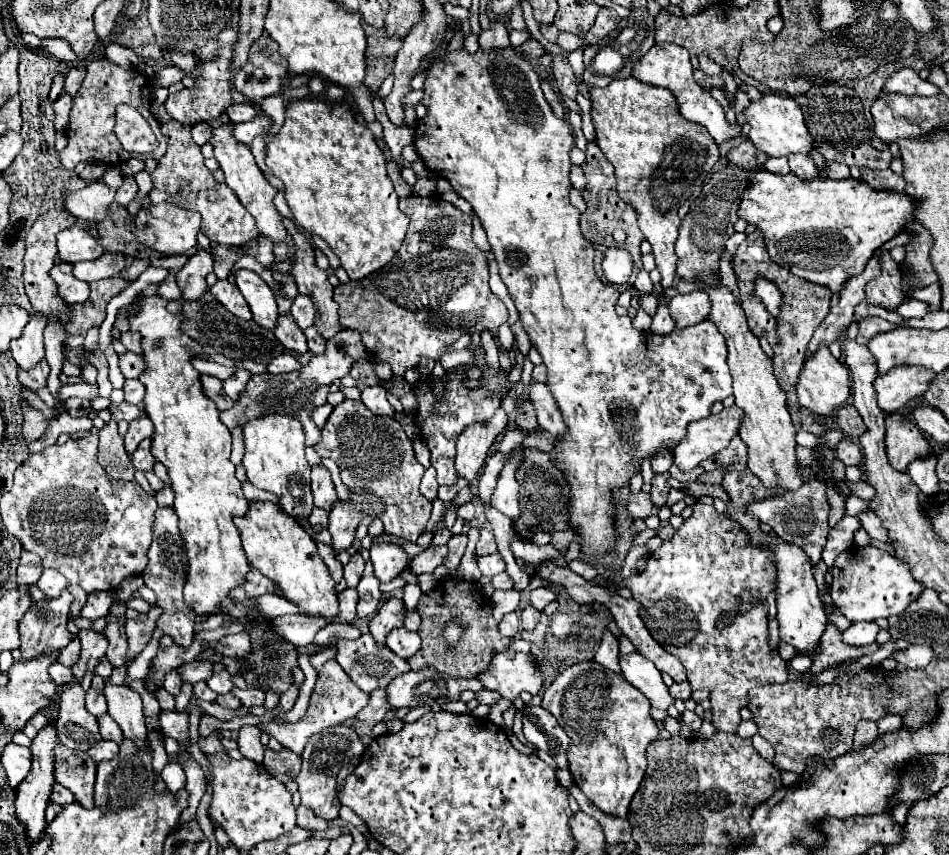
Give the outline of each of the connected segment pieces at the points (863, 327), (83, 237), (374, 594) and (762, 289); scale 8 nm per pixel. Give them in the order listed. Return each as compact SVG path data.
M864 318L864 320L860 322L860 334L862 334L866 340L870 340L874 334L890 332L890 330L894 330L894 328L896 328L896 324L890 324L890 322L886 322L886 320L882 320L882 318Z
M78 224L58 234L58 256L62 262L76 264L82 260L96 260L100 254L104 254L100 242Z
M368 560L366 562L366 570L362 574L362 580L358 584L358 594L360 594L360 600L358 600L358 616L370 616L378 610L378 604L380 604L380 582L376 580L374 576L374 570L372 570L372 562Z
M758 278L756 286L754 286L756 296L760 298L760 302L766 306L768 314L778 320L780 314L780 306L782 306L782 292L778 290L778 286L766 278Z

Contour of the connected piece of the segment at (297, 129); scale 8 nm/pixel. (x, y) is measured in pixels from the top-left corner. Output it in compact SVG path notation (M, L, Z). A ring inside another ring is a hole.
M296 100L296 102L292 102L292 104L286 108L284 126L280 128L276 140L272 140L272 142L268 144L268 150L266 150L266 164L268 164L268 168L284 182L284 196L286 196L286 202L288 202L288 206L290 206L290 210L292 210L296 222L302 224L310 234L318 234L320 238L324 238L324 240L330 244L330 248L334 250L334 254L340 258L342 268L348 272L350 280L362 280L362 278L366 278L368 274L372 274L372 272L376 272L378 268L386 266L386 264L394 258L394 254L400 250L400 244L402 244L402 240L404 240L404 234L406 234L406 230L408 230L408 222L410 222L410 220L408 220L408 216L406 216L404 212L398 210L398 196L396 196L396 192L394 192L392 180L390 180L388 174L386 174L386 158L384 158L382 150L378 148L378 144L376 144L376 140L374 140L374 134L370 132L370 128L366 128L366 126L362 126L362 124L358 124L358 122L354 120L354 114L350 112L350 108L348 108L346 104L334 104L334 106L332 106L332 104L320 102L320 100Z

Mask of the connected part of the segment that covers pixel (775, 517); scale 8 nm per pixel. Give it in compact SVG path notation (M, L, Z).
M812 476L796 492L784 492L782 496L766 498L762 502L750 502L750 506L746 510L746 514L756 516L758 520L770 524L772 530L782 540L788 540L790 544L802 546L802 550L808 554L812 564L820 562L822 546L826 544L826 532L830 530L830 526L828 526L828 512L830 512L830 504L826 502L826 482L822 482L816 476Z

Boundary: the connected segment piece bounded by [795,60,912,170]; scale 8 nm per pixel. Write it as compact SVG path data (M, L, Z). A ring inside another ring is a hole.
M900 60L896 64L882 66L874 74L862 80L850 80L848 84L817 84L796 97L795 100L800 104L804 112L806 126L816 140L816 150L830 162L842 162L846 166L856 166L856 168L868 168L868 170L886 170L890 168L892 154L888 144L880 142L874 136L874 120L870 114L870 106L874 104L874 98L878 98L886 78L890 72L900 70L902 66L912 66L906 60ZM814 89L816 92L814 92Z

